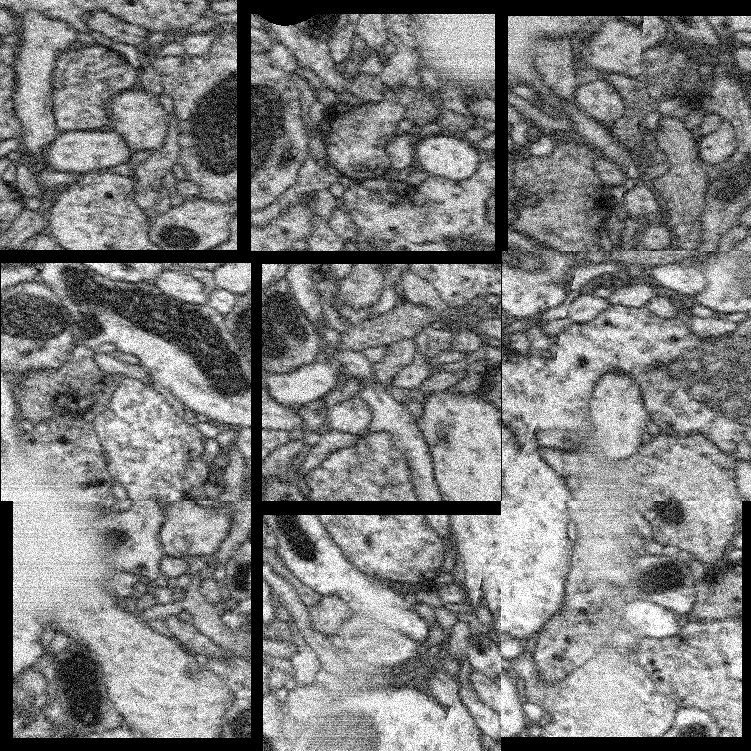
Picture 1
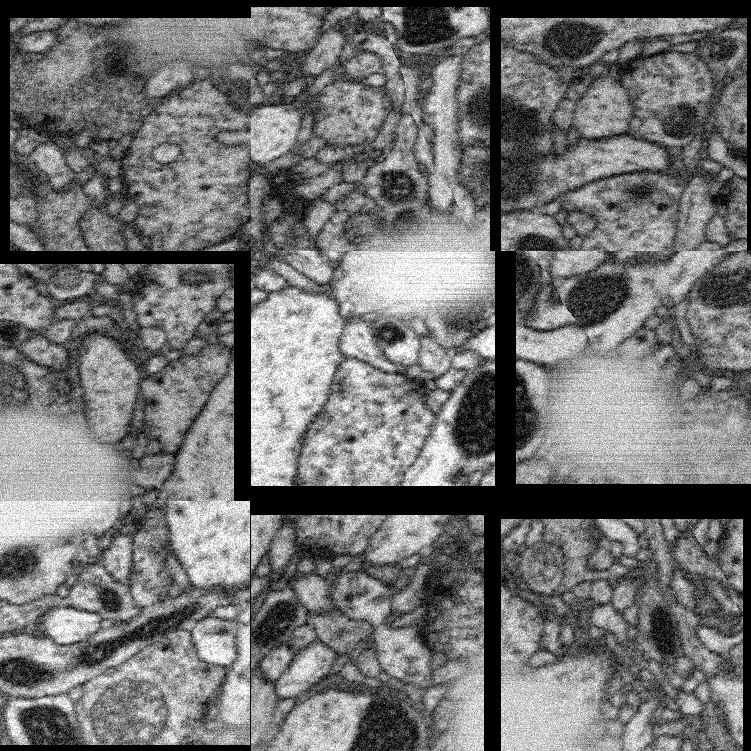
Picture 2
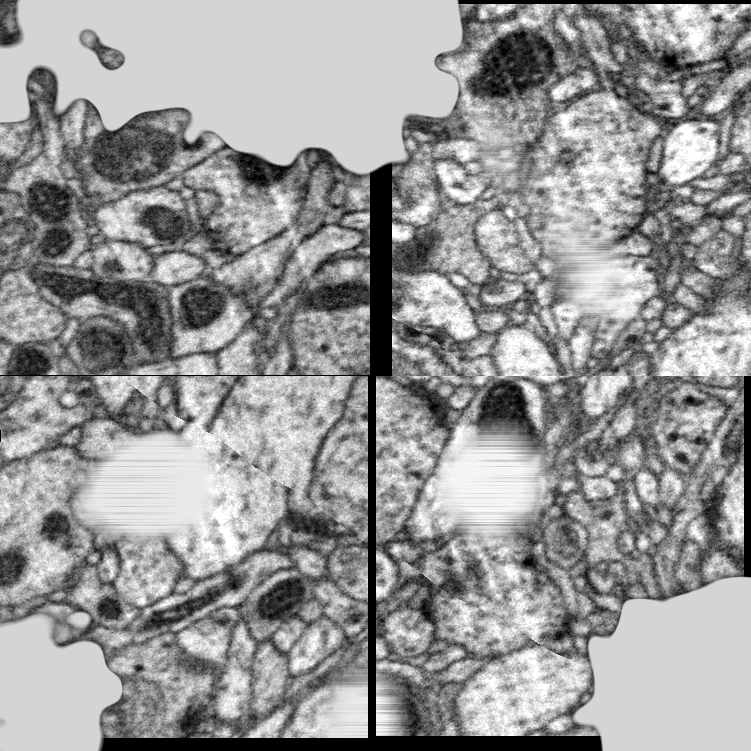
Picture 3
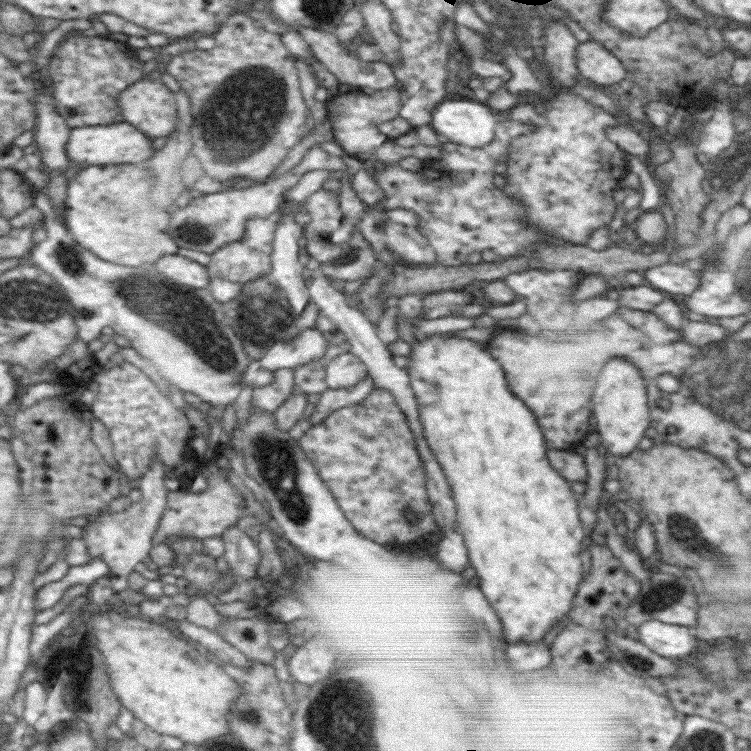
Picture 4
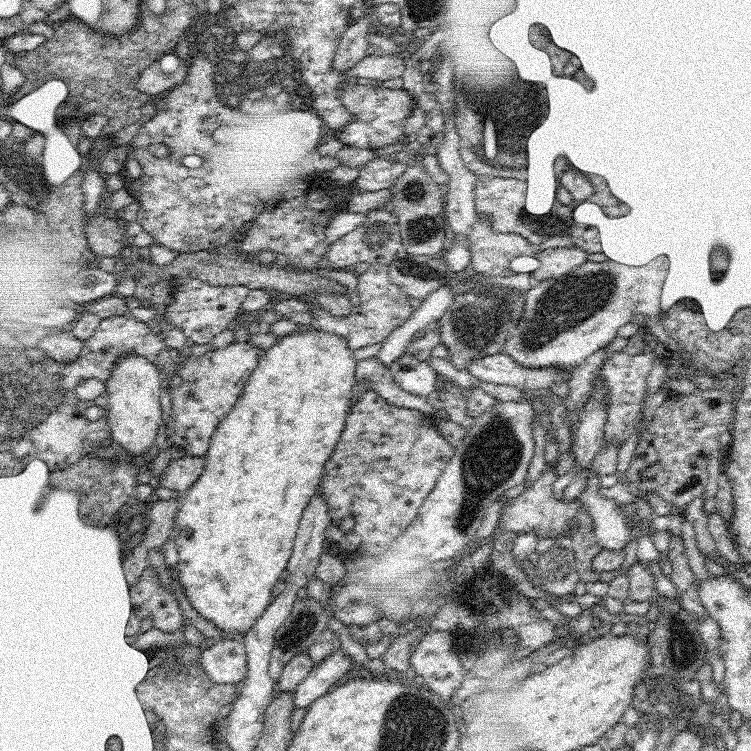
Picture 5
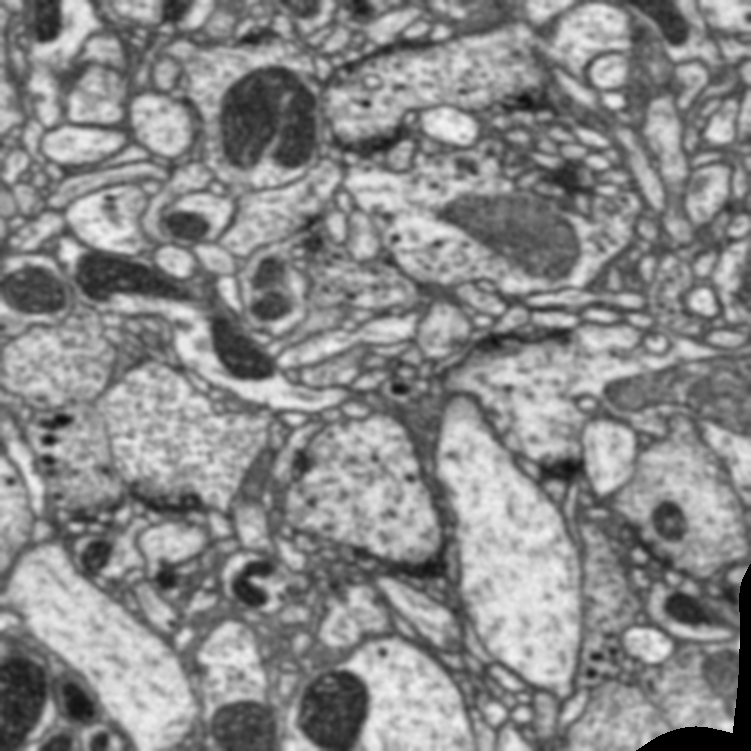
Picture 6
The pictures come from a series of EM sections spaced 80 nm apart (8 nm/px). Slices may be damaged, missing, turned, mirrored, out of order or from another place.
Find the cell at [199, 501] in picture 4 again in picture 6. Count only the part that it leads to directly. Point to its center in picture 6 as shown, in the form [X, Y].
[171, 543]

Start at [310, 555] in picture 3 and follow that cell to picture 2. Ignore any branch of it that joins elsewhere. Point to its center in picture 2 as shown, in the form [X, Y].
[312, 590]

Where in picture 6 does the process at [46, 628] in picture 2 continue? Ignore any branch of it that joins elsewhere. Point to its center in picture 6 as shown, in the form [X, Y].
[650, 645]

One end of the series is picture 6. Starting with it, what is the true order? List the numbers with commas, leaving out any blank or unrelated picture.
6, 1, 4, 5, 2, 3

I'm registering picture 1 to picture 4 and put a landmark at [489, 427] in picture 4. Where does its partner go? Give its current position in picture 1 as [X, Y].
[491, 464]

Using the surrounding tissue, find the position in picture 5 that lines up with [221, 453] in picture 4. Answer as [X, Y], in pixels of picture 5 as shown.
[535, 463]

